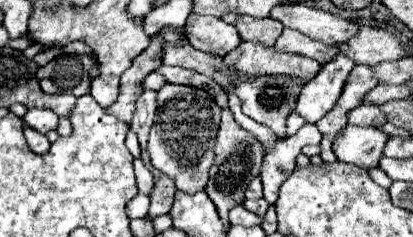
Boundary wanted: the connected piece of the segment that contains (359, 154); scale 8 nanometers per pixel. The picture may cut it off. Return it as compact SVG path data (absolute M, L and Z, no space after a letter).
M348 125L334 141L334 153L338 161L352 163L364 169L378 167L382 159L388 135L376 127L352 127Z

